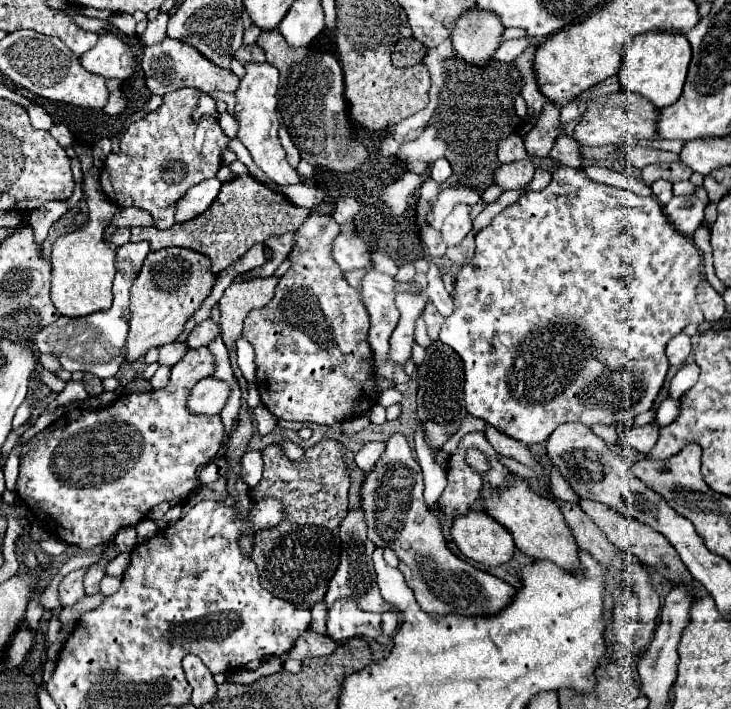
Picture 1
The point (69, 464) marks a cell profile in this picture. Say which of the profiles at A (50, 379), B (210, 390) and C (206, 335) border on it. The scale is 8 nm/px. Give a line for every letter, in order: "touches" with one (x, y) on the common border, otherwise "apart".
A: apart
B: touches (188, 397)
C: touches (198, 348)

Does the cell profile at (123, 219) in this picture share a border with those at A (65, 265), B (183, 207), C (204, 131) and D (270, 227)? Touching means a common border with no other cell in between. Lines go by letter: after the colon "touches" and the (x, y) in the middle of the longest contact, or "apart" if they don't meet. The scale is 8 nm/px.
A: touches (112, 215)
B: apart
C: touches (139, 208)
D: touches (141, 225)

